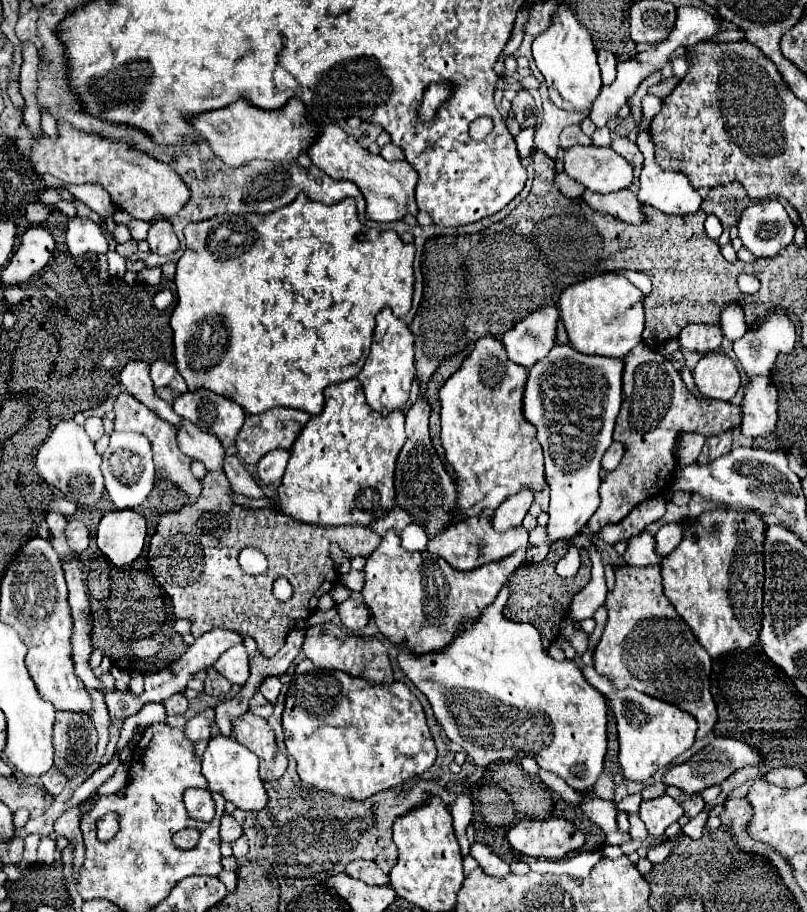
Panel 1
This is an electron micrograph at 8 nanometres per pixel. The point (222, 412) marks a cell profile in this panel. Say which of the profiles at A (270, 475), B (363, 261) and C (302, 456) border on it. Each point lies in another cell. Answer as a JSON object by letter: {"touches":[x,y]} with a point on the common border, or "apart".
{"A":"apart","B":{"touches":[221,395]},"C":"apart"}

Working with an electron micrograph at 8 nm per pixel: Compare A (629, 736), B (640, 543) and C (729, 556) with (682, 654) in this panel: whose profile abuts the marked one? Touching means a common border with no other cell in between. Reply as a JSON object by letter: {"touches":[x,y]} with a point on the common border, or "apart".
{"A":{"touches":[650,696]},"B":{"touches":[641,566]},"C":{"touches":[682,617]}}

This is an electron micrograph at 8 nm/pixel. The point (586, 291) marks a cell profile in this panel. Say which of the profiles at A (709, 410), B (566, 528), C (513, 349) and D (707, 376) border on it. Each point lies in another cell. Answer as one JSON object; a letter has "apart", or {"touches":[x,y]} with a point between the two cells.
{"A":{"touches":[630,350]},"B":{"touches":[593,354]},"C":{"touches":[559,312]},"D":"apart"}

